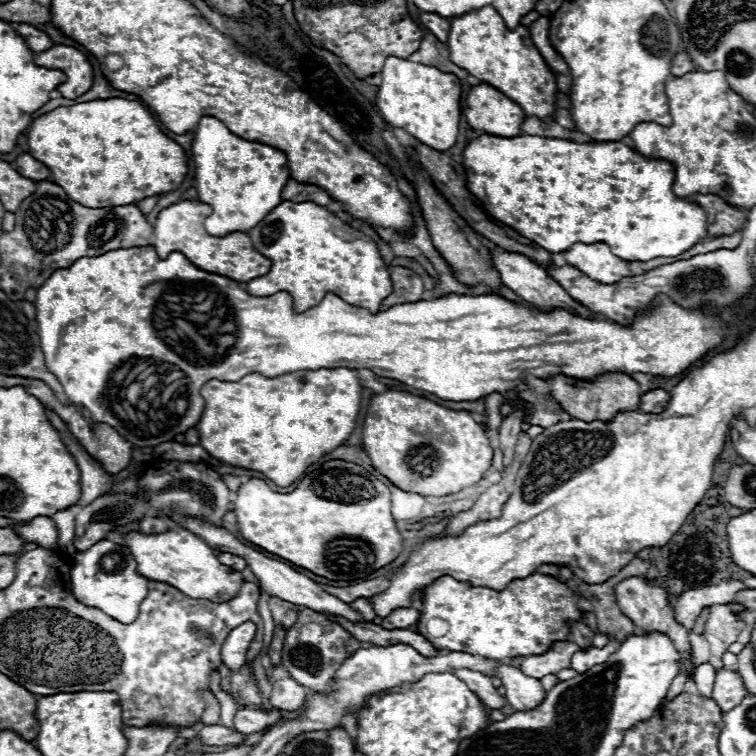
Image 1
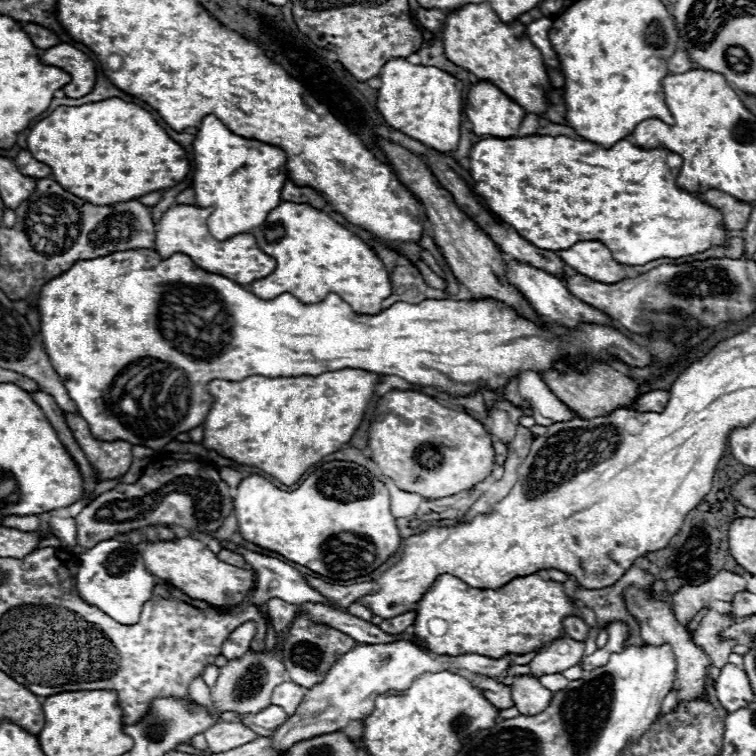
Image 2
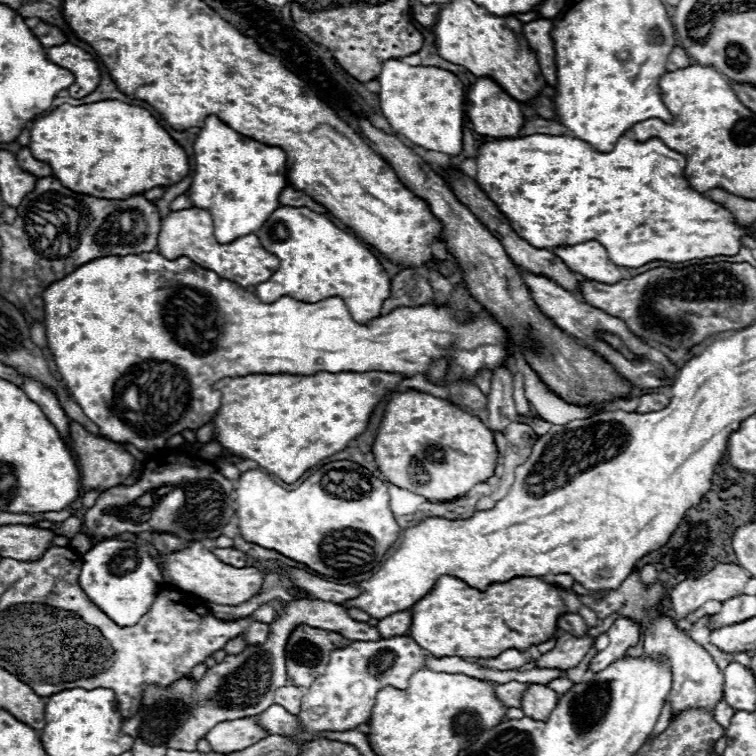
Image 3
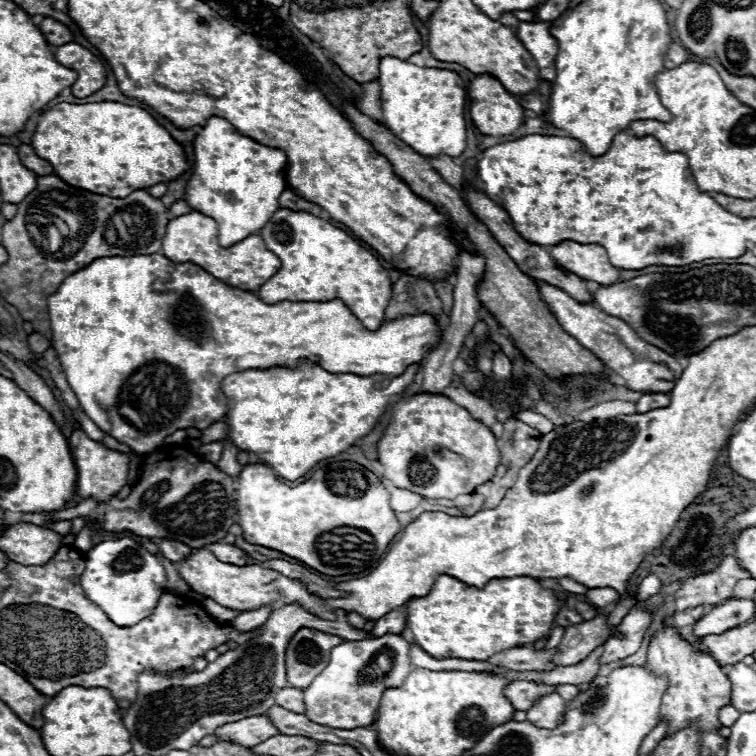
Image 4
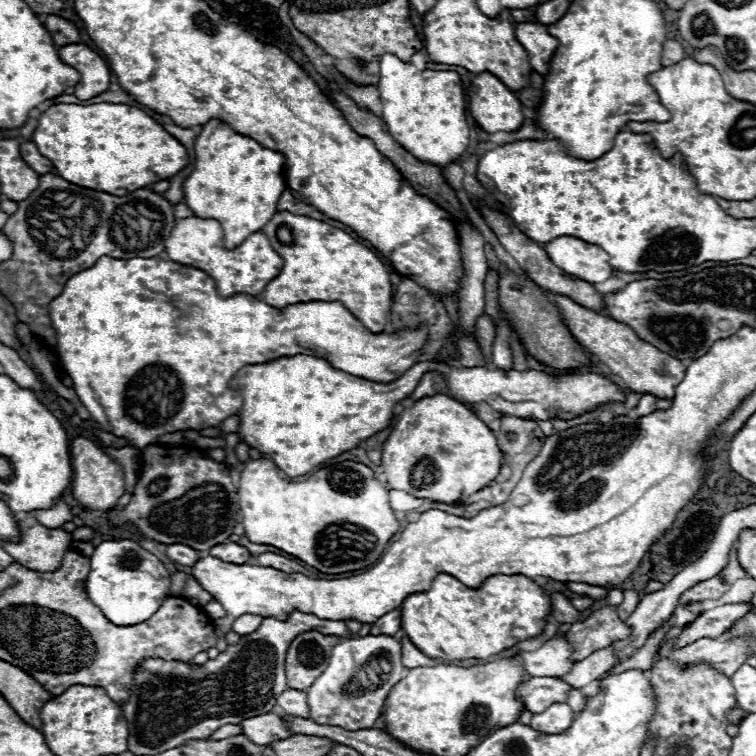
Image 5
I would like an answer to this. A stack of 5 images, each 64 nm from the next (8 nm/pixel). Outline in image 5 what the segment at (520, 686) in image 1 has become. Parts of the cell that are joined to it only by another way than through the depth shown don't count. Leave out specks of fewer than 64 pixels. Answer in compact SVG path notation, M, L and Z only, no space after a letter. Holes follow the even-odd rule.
M552 704L542 714L534 714L530 726L544 734L562 734L572 726L572 710L568 704Z

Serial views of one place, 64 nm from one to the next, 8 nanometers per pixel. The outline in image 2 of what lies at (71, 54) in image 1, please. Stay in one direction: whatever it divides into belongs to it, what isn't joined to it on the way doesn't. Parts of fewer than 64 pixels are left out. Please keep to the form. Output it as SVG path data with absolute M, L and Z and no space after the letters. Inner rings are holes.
M58 44L44 50L40 60L44 64L58 66L72 76L72 82L62 88L68 98L82 98L92 92L96 84L96 68L94 62L82 50L70 44Z

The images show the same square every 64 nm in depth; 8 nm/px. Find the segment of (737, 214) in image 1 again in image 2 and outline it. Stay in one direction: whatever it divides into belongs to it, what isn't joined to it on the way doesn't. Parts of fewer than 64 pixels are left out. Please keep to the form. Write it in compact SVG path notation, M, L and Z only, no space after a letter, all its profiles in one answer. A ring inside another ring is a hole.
M720 190L702 192L702 194L698 194L698 198L708 202L710 206L722 210L724 224L726 224L728 230L744 230L750 214L752 214L752 208L754 208L754 204L740 202L738 198L732 198L730 194L724 194Z

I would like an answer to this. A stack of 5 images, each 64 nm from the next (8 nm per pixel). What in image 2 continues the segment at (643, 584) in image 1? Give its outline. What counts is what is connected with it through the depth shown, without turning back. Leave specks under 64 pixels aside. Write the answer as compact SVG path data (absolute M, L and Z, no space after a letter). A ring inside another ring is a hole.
M628 588L626 590L626 602L628 602L628 610L638 618L640 622L640 634L644 644L652 644L652 646L662 646L662 644L670 644L674 658L676 658L676 678L674 678L674 690L678 694L678 702L684 700L698 700L704 698L704 688L706 688L706 680L708 680L708 672L712 668L710 658L702 652L702 648L698 648L694 644L694 640L690 638L690 632L674 618L672 608L654 598L654 596L646 596L644 592L636 590L636 588Z

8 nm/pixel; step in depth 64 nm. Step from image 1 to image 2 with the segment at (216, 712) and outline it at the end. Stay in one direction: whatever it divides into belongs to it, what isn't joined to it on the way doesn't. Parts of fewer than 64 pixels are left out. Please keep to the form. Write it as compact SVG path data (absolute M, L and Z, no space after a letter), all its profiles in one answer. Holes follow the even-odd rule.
M196 676L194 682L190 684L190 696L196 702L202 702L204 706L210 706L210 692L208 692L208 686L204 684L204 680L200 676Z

